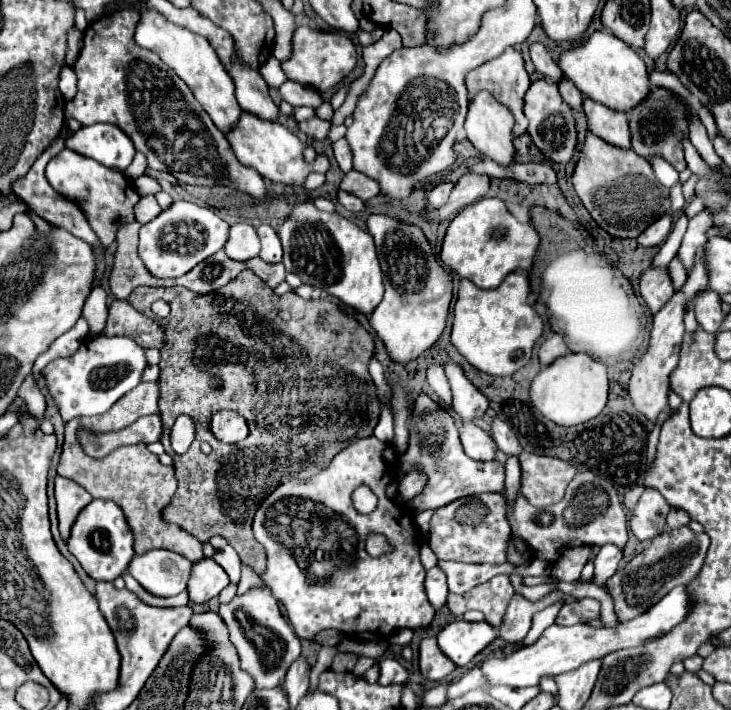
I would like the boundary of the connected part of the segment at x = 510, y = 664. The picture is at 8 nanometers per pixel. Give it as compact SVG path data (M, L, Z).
M677 586L663 600L651 606L647 614L633 618L631 622L619 624L615 628L595 628L589 622L579 622L567 628L553 624L539 636L535 644L527 648L519 648L517 652L511 652L503 658L489 658L479 668L487 678L487 684L491 686L497 686L497 684L507 684L513 688L537 686L541 676L569 672L589 660L603 658L605 654L611 654L615 650L641 646L641 642L649 642L649 638L661 638L661 634L667 634L669 630L673 630L673 626L679 626L689 616L691 608L693 608L693 596L685 586Z

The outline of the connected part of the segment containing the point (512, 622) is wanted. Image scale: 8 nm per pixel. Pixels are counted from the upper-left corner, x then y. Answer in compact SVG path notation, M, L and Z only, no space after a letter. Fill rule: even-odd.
M561 591L551 592L551 594L543 596L537 602L531 602L522 595L515 593L513 598L511 598L511 602L509 602L509 606L507 606L507 612L505 612L505 618L503 618L501 626L497 628L499 638L503 638L505 642L511 642L511 644L523 640L525 634L529 632L533 614L537 614L539 610L551 606L559 598L565 598L567 602L575 600L573 596L567 596L567 594L563 594Z

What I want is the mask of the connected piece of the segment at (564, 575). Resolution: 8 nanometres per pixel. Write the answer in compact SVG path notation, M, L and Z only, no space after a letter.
M577 546L577 548L568 548L555 564L552 565L551 574L557 576L563 582L573 582L581 576L583 566L591 558L593 550L589 546Z

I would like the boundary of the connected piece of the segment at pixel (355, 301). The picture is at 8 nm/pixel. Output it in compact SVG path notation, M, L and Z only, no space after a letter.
M301 202L279 228L279 238L283 244L283 264L287 272L297 274L303 284L323 288L339 302L365 316L379 306L383 298L381 266L373 238L365 230L337 214L319 212L309 202Z

